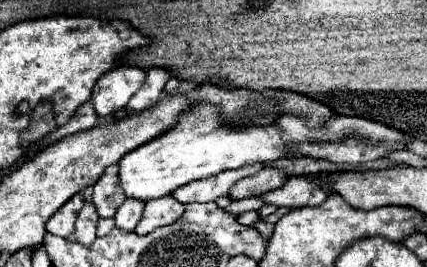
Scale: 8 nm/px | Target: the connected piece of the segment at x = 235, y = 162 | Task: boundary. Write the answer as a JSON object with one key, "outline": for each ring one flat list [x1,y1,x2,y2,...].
{"outline":[[199,105,189,113,183,113,171,131,121,157,117,163,119,187,131,199,151,201,173,193,177,187,189,181,205,179,217,175,223,169,239,169,241,165,257,161,273,163,287,153,329,159,333,163,365,163,385,157,397,149,399,141,405,139,405,133,363,117,335,117,329,119,321,129,309,129,303,119,285,115,279,119,279,125,231,131,219,123,217,107]]}

